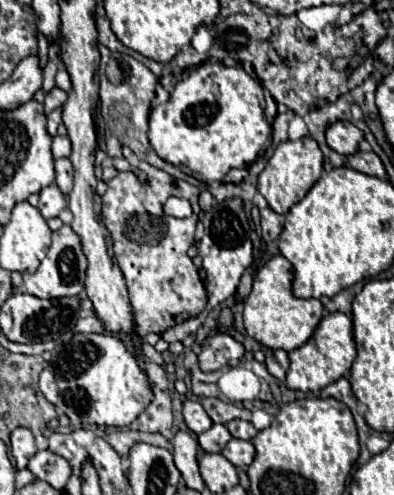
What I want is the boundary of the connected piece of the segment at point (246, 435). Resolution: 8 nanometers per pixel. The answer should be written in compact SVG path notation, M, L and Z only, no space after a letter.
M230 420L228 424L226 424L226 428L228 428L228 432L234 436L234 438L240 438L240 440L252 440L254 436L256 436L256 428L250 424L250 422L246 422L246 420Z

